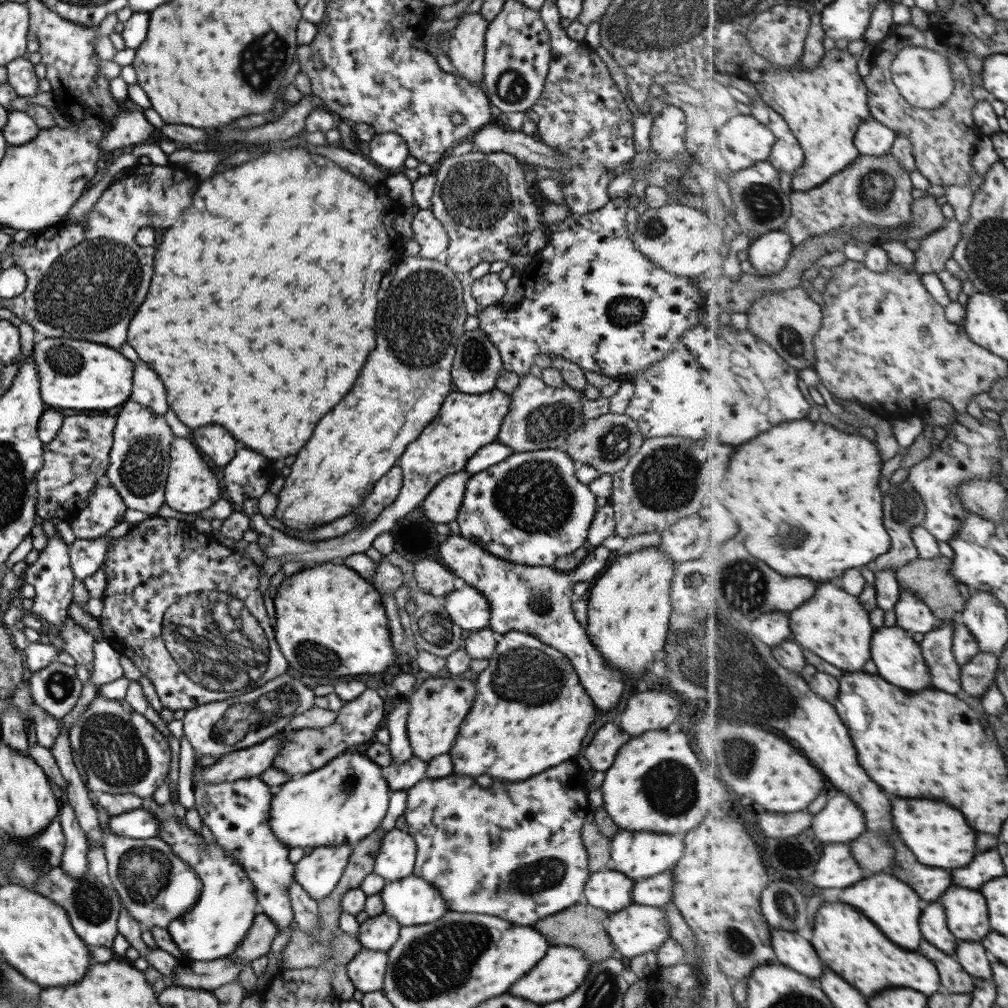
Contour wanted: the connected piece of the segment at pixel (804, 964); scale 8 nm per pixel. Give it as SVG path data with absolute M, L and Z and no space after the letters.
M786 929L772 930L778 961L812 978L820 978L826 970L824 960L810 940Z

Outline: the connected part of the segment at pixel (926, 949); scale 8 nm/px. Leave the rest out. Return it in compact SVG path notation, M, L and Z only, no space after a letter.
M924 940L924 944L922 944L922 952L926 956L932 956L932 960L936 960L936 964L940 964L939 971L943 978L944 990L950 990L952 993L973 993L976 990L978 978L972 976L964 968L960 959L950 956L928 940Z

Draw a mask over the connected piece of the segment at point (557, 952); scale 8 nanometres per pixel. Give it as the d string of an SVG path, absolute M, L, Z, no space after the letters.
M552 946L544 956L544 960L540 960L540 964L536 964L536 968L532 968L528 976L524 976L524 982L520 980L510 988L510 994L532 1002L536 1000L536 1004L540 1006L546 1005L546 1002L556 1002L572 994L584 982L584 976L588 974L588 970L590 970L590 960L584 958L584 954L578 948Z

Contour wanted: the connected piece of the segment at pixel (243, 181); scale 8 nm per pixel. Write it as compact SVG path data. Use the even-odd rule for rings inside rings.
M298 146L278 154L260 156L258 160L244 162L204 180L196 190L196 202L193 199L180 220L163 234L162 244L158 246L154 256L154 278L148 296L134 314L128 330L128 344L138 352L140 360L156 370L158 378L166 386L167 402L178 414L178 418L190 429L206 424L222 424L224 428L228 428L228 432L240 436L236 438L238 442L244 442L248 448L272 460L280 460L298 452L312 436L312 430L316 426L314 422L318 422L350 392L368 354L376 346L374 328L380 280L403 256L403 244L400 242L404 240L401 237L398 240L398 232L394 230L394 218L401 211L402 208L390 198L386 189L380 192L372 188L370 192L370 186L364 180L352 176L324 156L298 150ZM380 194L386 194L386 206L382 204Z

